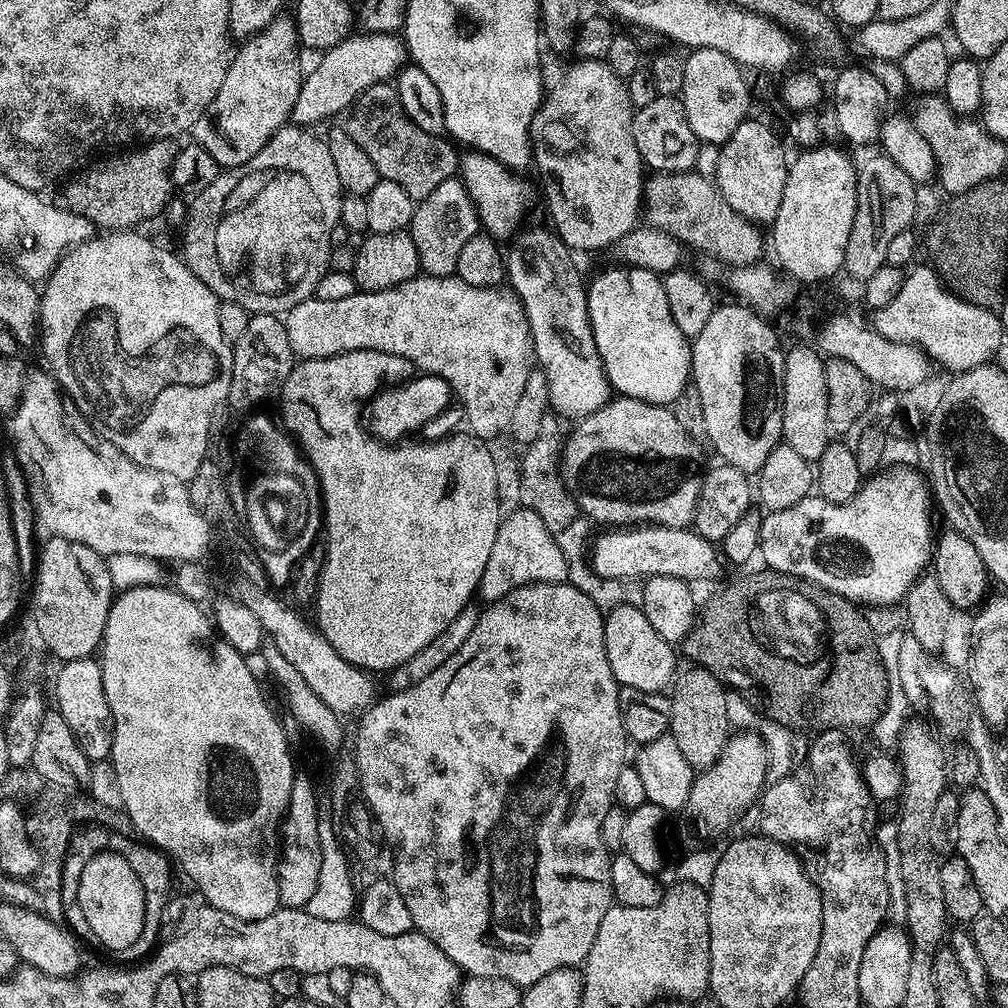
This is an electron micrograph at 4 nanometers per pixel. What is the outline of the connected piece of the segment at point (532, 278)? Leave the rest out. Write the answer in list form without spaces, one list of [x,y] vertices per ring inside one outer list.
[[[523,236],[520,244],[507,249],[506,280],[526,310],[534,360],[546,374],[551,411],[560,418],[589,416],[608,403],[610,385],[588,321],[585,281],[580,281],[573,253],[559,236]]]

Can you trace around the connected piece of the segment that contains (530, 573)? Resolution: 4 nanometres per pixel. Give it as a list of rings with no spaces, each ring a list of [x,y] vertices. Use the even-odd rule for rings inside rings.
[[[521,506],[515,509],[501,519],[498,534],[494,534],[494,546],[490,550],[490,559],[486,562],[486,570],[482,570],[478,589],[479,599],[484,599],[484,602],[500,600],[505,594],[512,592],[515,588],[522,587],[522,585],[559,584],[565,583],[568,579],[566,560],[564,560],[564,554],[556,542],[555,535],[549,533],[536,512]]]

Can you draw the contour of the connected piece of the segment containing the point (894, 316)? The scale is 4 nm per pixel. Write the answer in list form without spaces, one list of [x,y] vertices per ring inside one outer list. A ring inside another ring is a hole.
[[[915,268],[905,275],[902,290],[898,290],[898,295],[890,301],[890,306],[882,306],[871,313],[872,329],[882,334],[882,338],[916,345],[939,367],[941,364],[942,367],[949,368],[949,373],[952,374],[969,372],[995,361],[996,351],[1006,336],[999,315],[991,308],[974,306],[957,298],[941,285],[935,268]]]

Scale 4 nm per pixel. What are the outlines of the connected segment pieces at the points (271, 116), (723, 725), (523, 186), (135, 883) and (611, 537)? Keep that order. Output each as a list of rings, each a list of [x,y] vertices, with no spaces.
[[[291,15],[277,16],[255,36],[247,37],[241,44],[244,45],[241,48],[239,45],[235,49],[233,58],[228,64],[226,78],[218,89],[214,102],[206,106],[202,118],[198,118],[191,131],[195,143],[201,144],[206,154],[210,154],[210,158],[214,158],[214,162],[218,162],[221,169],[237,168],[242,166],[242,162],[250,162],[250,158],[254,158],[254,154],[258,154],[258,150],[262,150],[262,146],[270,142],[274,133],[289,123],[294,102],[298,102],[298,90],[302,79],[302,71],[300,72],[302,45],[296,33],[296,21]]]
[[[688,666],[675,677],[670,688],[670,722],[668,732],[678,742],[682,758],[694,770],[709,767],[720,756],[730,735],[730,725],[726,714],[726,688],[721,677],[707,672],[699,666]]]
[[[468,150],[459,157],[458,176],[464,181],[464,188],[476,207],[479,227],[487,235],[504,242],[507,236],[515,237],[521,231],[520,223],[532,208],[532,188],[520,177],[523,175],[519,171],[508,168],[484,152]]]
[[[104,851],[90,858],[90,862],[87,862],[86,868],[81,872],[75,907],[81,910],[90,922],[95,943],[100,943],[112,952],[124,952],[128,947],[132,948],[138,944],[145,909],[142,883],[126,859],[118,853]]]
[[[632,526],[627,530],[604,530],[600,537],[595,537],[590,548],[591,566],[601,578],[606,580],[624,580],[634,578],[630,576],[669,576],[682,578],[689,582],[696,580],[716,580],[720,576],[721,553],[713,541],[702,538],[691,527],[687,528],[661,528],[659,526]]]

